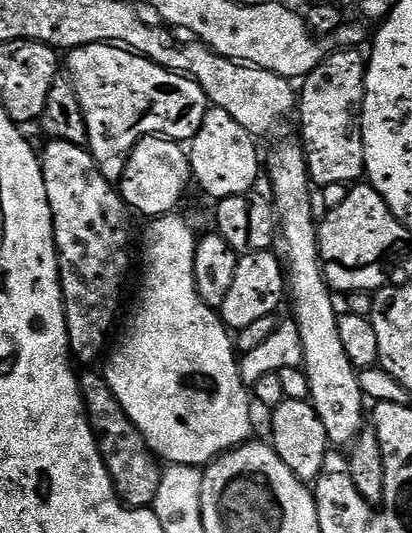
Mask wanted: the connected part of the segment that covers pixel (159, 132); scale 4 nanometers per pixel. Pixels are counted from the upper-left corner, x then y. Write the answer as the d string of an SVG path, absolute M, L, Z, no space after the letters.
M84 45L78 49L68 50L69 70L67 76L72 81L79 105L87 123L89 154L95 159L99 171L109 181L120 182L129 153L144 137L170 137L172 141L188 143L199 131L203 123L203 115L211 108L209 96L199 87L199 83L184 73L175 73L140 53L132 52L122 46Z

